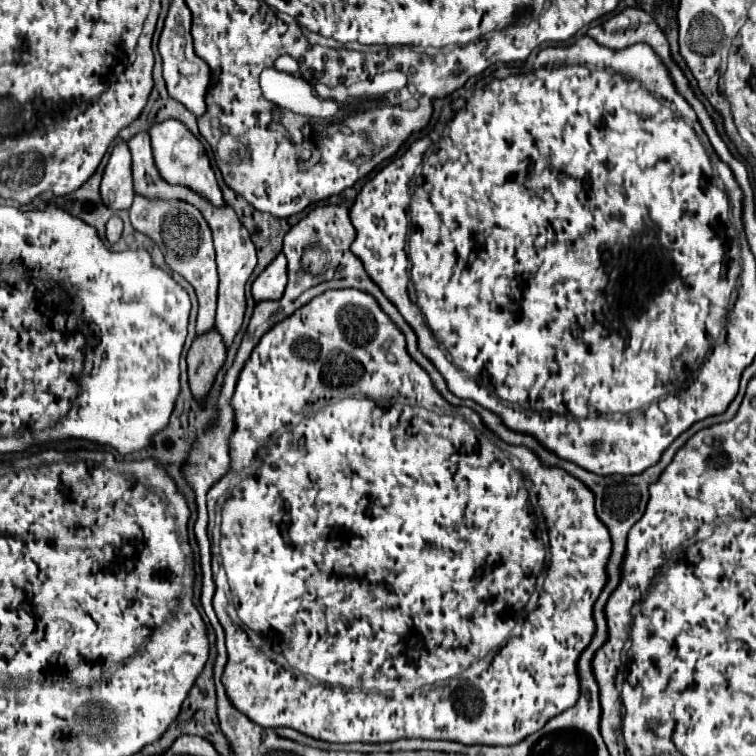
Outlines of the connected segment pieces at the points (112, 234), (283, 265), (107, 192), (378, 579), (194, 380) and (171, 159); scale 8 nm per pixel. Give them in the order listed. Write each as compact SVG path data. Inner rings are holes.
M113 215L113 217L107 221L107 241L109 241L111 245L117 243L119 237L121 237L121 231L123 231L123 221L121 221L117 215Z
M279 253L271 265L255 279L251 293L253 299L259 301L277 301L283 297L287 285L287 259L283 253Z
M119 143L113 147L101 179L99 193L103 203L113 211L131 207L135 191L133 191L133 177L131 177L131 153L127 143Z
M329 289L323 295L311 299L305 307L297 309L285 321L277 323L273 329L269 329L253 349L239 375L235 395L231 399L237 427L231 435L233 467L229 475L237 481L233 485L231 499L223 507L221 523L221 555L227 576L226 573L215 573L214 582L215 585L225 585L224 590L231 587L235 609L247 627L261 633L273 649L281 651L289 659L291 667L305 673L305 677L313 677L313 681L317 681L317 685L309 685L309 681L301 681L301 677L289 677L283 667L273 669L273 665L277 663L265 657L263 651L253 647L245 635L233 635L237 639L229 637L229 661L223 671L223 685L231 703L261 727L285 725L331 743L447 739L463 745L515 745L517 741L523 741L531 733L539 731L555 715L573 707L579 699L577 659L595 633L595 621L591 615L593 603L605 585L605 565L611 555L609 531L595 515L595 497L581 481L577 481L563 469L541 465L537 455L533 455L533 451L529 451L527 447L507 449L509 455L519 459L521 471L527 473L527 479L535 485L539 499L537 503L547 523L551 553L539 603L535 611L525 617L521 635L511 637L511 631L515 627L515 607L527 605L545 561L545 547L539 539L537 521L527 501L525 481L523 475L511 465L509 457L503 451L497 453L497 447L485 435L473 429L465 419L445 413L445 399L433 389L431 379L423 373L425 371L405 351L403 333L393 325L389 317L385 317L385 313L381 313L381 307L369 293L363 293L359 289ZM493 647L501 649L493 657L491 665L479 675L479 679L469 681L459 677L461 671L475 661L475 657L485 657Z
M215 329L193 341L187 355L187 365L189 365L189 387L195 401L199 403L205 401L223 363L225 363L225 345L221 335L215 333Z
M175 119L163 121L163 123L157 123L149 129L149 137L151 137L153 159L155 159L161 179L165 179L171 185L185 185L185 187L197 191L197 195L209 199L209 203L213 203L215 207L225 205L221 189L215 179L215 173L209 165L209 157L201 145L201 141L193 133L189 133L189 129L185 129L185 125L181 125Z

